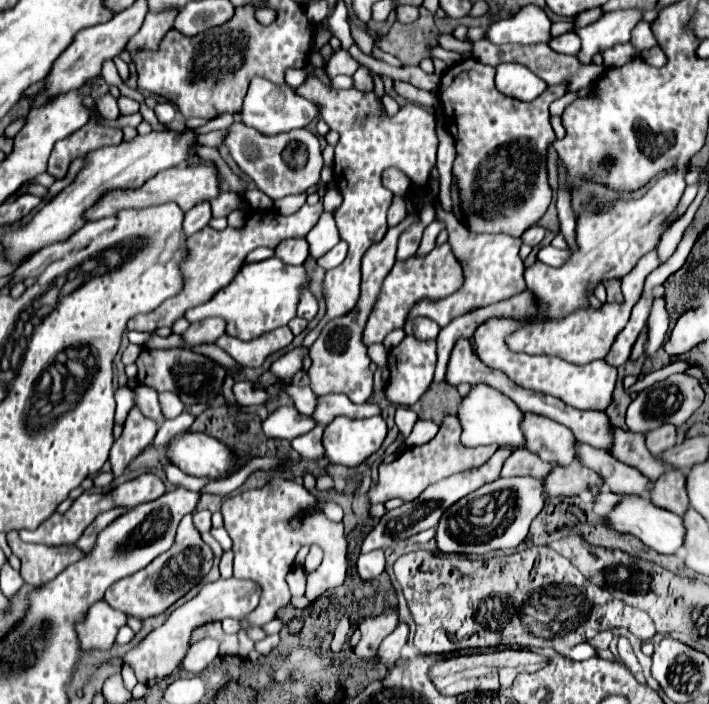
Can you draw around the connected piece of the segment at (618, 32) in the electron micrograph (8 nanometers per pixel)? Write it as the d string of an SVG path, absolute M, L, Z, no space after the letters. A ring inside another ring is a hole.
M638 8L618 10L618 12L606 12L598 22L576 30L576 34L582 40L578 60L590 64L596 52L602 52L618 42L630 42L632 30L640 20L644 20L644 12Z

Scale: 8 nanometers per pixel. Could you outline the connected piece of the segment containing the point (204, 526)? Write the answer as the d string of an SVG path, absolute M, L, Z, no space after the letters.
M196 510L194 512L194 526L200 530L200 532L208 532L212 528L210 524L210 510Z

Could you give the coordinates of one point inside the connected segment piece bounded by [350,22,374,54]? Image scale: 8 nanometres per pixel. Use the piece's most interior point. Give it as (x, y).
(364, 40)

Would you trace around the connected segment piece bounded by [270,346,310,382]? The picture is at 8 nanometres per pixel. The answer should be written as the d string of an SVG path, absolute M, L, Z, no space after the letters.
M300 346L300 348L294 348L294 350L290 350L290 352L286 352L284 356L280 356L274 364L272 364L272 372L274 374L278 374L284 382L288 382L298 370L302 370L302 360L304 360L304 356L308 356L308 348L304 348L304 346Z

